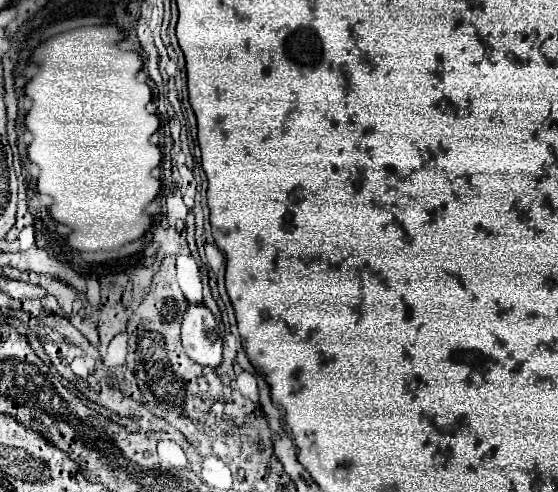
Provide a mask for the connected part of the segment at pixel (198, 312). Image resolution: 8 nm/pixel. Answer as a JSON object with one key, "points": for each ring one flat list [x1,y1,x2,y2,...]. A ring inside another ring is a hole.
{"points":[[188,304,182,318,182,346,198,364,216,368,222,362,222,336,218,322,204,304]]}

